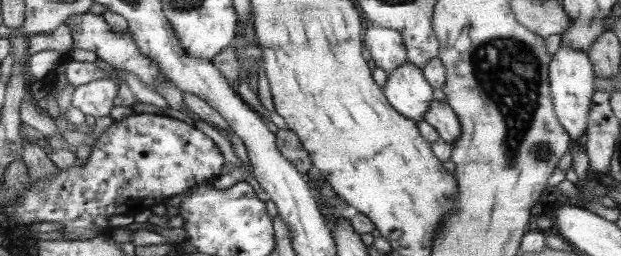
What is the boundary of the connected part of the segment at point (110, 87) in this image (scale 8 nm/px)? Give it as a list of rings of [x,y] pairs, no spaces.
[[[110,78],[102,80],[94,80],[83,86],[76,86],[74,94],[72,94],[72,106],[80,109],[84,115],[93,116],[96,120],[110,114],[112,106],[114,106],[114,98],[117,98],[118,84]]]

